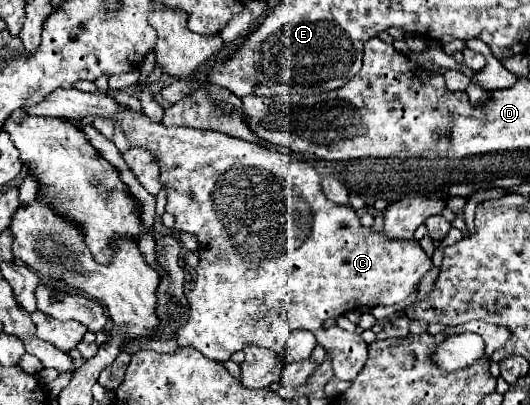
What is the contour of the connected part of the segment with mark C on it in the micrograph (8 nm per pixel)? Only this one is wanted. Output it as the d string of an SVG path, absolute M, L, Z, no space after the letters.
M56 89L52 91L50 95L46 95L40 103L34 103L34 105L24 105L22 107L24 113L28 115L38 115L38 117L58 117L58 119L66 119L66 121L78 121L78 119L84 119L84 117L96 117L96 115L102 115L102 117L108 117L112 119L114 123L120 123L128 141L132 145L138 145L138 147L144 147L144 149L150 149L158 155L158 163L160 163L160 181L164 187L168 187L168 201L166 201L166 213L174 215L176 219L176 225L174 229L176 231L182 231L182 233L194 233L200 247L198 249L198 255L200 255L200 265L196 269L198 277L196 277L196 287L188 293L188 303L190 303L190 319L184 327L178 329L178 343L180 345L188 345L188 347L194 347L198 349L200 353L204 353L206 357L210 359L216 359L216 361L228 361L232 357L232 353L236 351L242 351L244 345L248 343L254 343L254 345L262 345L262 347L268 347L272 351L278 353L278 357L282 359L282 349L286 347L286 341L290 337L290 333L294 329L308 329L312 331L316 337L317 343L322 343L324 349L332 355L332 367L334 367L334 377L336 379L344 379L344 381L352 381L358 371L364 367L366 359L368 359L368 344L362 339L360 334L356 332L350 333L343 330L339 326L335 325L330 328L323 326L326 319L336 319L340 315L346 315L350 311L356 311L360 307L376 307L376 305L396 305L400 301L404 301L408 295L412 295L418 285L420 285L420 279L432 269L432 259L424 253L424 249L418 245L418 241L410 239L410 241L386 241L382 239L380 233L374 233L374 231L366 231L366 227L360 225L360 219L356 217L354 209L350 205L336 205L332 201L326 199L326 195L322 193L322 187L320 187L320 173L314 169L312 163L304 161L304 159L298 159L296 155L290 155L290 153L280 153L280 151L274 151L274 149L268 149L264 145L256 145L256 143L248 143L248 141L242 141L242 139L234 139L234 137L228 137L224 133L216 133L216 131L202 131L202 129L188 129L188 127L164 127L164 125L158 125L158 123L152 123L146 115L140 115L140 113L134 113L132 109L130 111L122 111L120 105L108 97L108 95L100 95L100 93L82 93L78 89Z

